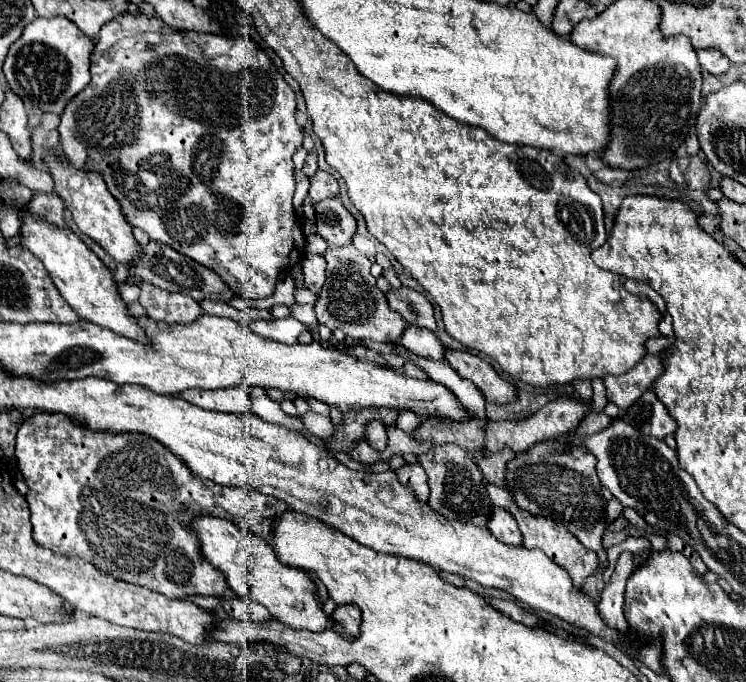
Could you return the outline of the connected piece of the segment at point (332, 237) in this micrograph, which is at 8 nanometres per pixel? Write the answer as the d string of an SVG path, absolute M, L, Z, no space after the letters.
M340 197L324 199L314 205L316 209L316 225L320 237L326 239L328 245L350 245L352 235L356 231L356 219L346 211Z

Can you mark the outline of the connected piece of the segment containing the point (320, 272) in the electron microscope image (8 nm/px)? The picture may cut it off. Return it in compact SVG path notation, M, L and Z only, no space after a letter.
M306 253L302 259L302 271L304 271L304 279L306 279L306 287L314 293L320 293L324 281L326 281L326 273L324 273L324 257L322 255L314 255L314 253Z

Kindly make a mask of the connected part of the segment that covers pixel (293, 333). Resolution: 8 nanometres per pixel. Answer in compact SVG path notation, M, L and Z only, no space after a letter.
M286 317L286 319L260 319L250 323L252 331L256 331L258 335L264 335L266 339L274 339L286 345L294 345L298 343L298 335L302 331L306 331L306 325L300 323L294 317Z

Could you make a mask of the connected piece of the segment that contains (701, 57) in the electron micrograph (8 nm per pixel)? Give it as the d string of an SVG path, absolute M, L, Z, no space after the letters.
M700 49L698 51L698 61L700 61L702 69L706 73L712 73L712 75L722 75L730 67L728 57L724 53L720 53L718 49Z

